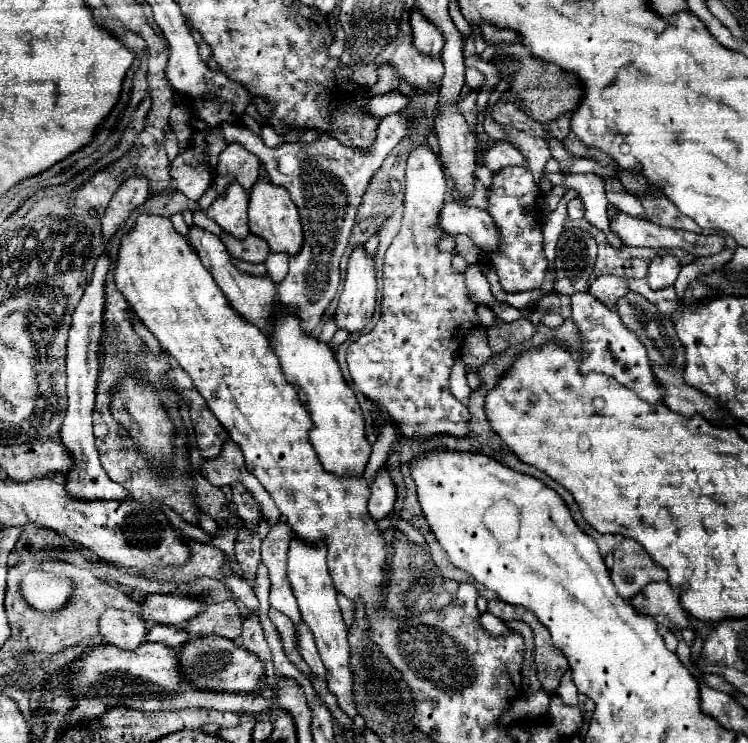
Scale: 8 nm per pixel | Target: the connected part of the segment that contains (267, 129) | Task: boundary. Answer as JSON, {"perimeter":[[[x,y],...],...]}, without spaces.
{"perimeter":[[[261,126],[260,129],[261,137],[267,146],[271,148],[277,148],[285,143],[284,140],[280,138],[278,134],[276,134],[276,132],[271,126]]]}

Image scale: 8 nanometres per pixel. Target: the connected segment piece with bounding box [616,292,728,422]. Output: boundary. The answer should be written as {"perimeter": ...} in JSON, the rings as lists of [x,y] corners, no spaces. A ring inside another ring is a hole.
{"perimeter":[[[628,292],[624,298],[620,298],[616,304],[616,310],[618,310],[620,318],[624,320],[624,324],[628,324],[628,328],[632,328],[632,332],[636,332],[640,336],[642,344],[646,346],[648,356],[652,360],[652,368],[656,372],[656,378],[664,384],[664,390],[666,390],[664,404],[672,412],[680,412],[682,416],[688,416],[688,418],[694,414],[700,414],[708,420],[712,420],[714,416],[722,416],[728,422],[726,412],[708,394],[704,394],[684,382],[684,378],[682,378],[682,374],[684,374],[684,348],[682,348],[680,340],[676,340],[676,332],[672,328],[670,318],[662,316],[654,304],[650,304],[644,296],[640,296],[636,292]]]}

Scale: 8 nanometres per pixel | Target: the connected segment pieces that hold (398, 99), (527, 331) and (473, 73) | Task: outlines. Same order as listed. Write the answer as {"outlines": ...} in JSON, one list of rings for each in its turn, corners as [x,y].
{"outlines":[[[[390,92],[390,94],[382,94],[382,96],[374,96],[368,100],[368,110],[372,114],[378,116],[388,116],[388,114],[396,114],[400,110],[404,110],[410,104],[410,98],[406,98],[400,92]]],[[[496,318],[496,322],[492,326],[488,326],[488,344],[492,348],[492,354],[502,354],[506,344],[520,344],[530,340],[536,334],[536,328],[532,326],[530,320],[520,318],[516,322],[502,322],[500,318]]],[[[467,67],[465,71],[465,83],[470,89],[478,89],[485,82],[485,76],[476,68]]]]}

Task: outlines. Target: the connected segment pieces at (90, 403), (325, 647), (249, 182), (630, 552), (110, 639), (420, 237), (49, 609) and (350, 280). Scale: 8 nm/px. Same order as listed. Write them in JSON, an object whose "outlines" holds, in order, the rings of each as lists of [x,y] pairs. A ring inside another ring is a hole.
{"outlines":[[[[100,256],[94,268],[94,274],[86,286],[86,292],[80,300],[80,304],[76,306],[74,314],[72,314],[72,326],[70,326],[70,338],[68,338],[68,354],[66,354],[66,376],[68,376],[68,408],[66,408],[66,416],[60,428],[60,440],[62,444],[72,452],[72,458],[76,460],[76,468],[68,474],[64,486],[68,488],[68,492],[72,492],[72,496],[80,496],[84,500],[126,500],[130,498],[130,492],[126,488],[122,488],[120,484],[112,482],[106,472],[100,466],[100,458],[98,458],[98,450],[94,444],[94,432],[92,432],[92,412],[94,412],[94,398],[96,398],[96,382],[98,382],[98,370],[100,370],[100,360],[98,356],[102,354],[100,350],[100,338],[102,338],[102,324],[104,324],[104,284],[106,284],[106,276],[110,270],[110,258],[108,256]]],[[[298,538],[292,540],[292,548],[288,552],[288,580],[292,584],[292,592],[298,600],[298,608],[302,620],[310,626],[316,646],[320,650],[322,662],[326,666],[326,682],[328,690],[336,696],[338,706],[348,718],[354,718],[356,704],[352,696],[352,670],[350,670],[350,650],[348,650],[348,628],[344,626],[340,608],[336,604],[336,588],[326,568],[326,544],[306,544]]],[[[230,144],[230,148],[226,148],[220,154],[220,164],[218,164],[218,170],[216,170],[214,184],[216,184],[218,196],[232,182],[238,182],[246,192],[250,192],[252,186],[258,182],[258,176],[260,176],[258,156],[248,152],[240,144]]],[[[624,538],[614,550],[614,568],[610,578],[624,600],[630,600],[650,582],[666,582],[668,572],[656,564],[650,554],[632,538]]],[[[106,610],[100,618],[100,632],[108,644],[136,650],[146,638],[146,620],[126,610]]],[[[416,148],[406,166],[406,196],[404,196],[404,218],[402,228],[392,240],[384,256],[384,276],[382,276],[382,312],[376,328],[370,334],[362,334],[346,352],[348,370],[356,388],[384,412],[390,422],[398,428],[400,436],[410,440],[426,440],[438,434],[450,434],[454,438],[466,438],[470,434],[468,408],[456,400],[450,392],[450,372],[460,358],[464,338],[480,326],[476,318],[478,304],[468,298],[464,274],[452,268],[452,254],[440,252],[438,244],[442,240],[440,212],[444,200],[452,198],[446,186],[446,178],[438,156],[428,148]]],[[[32,570],[22,576],[20,580],[20,594],[24,602],[44,614],[54,614],[74,594],[74,580],[70,576],[56,576],[40,570]]],[[[356,248],[348,262],[344,290],[338,298],[334,314],[336,326],[354,334],[360,332],[374,316],[376,308],[376,274],[374,258],[368,258],[364,248]]]]}

